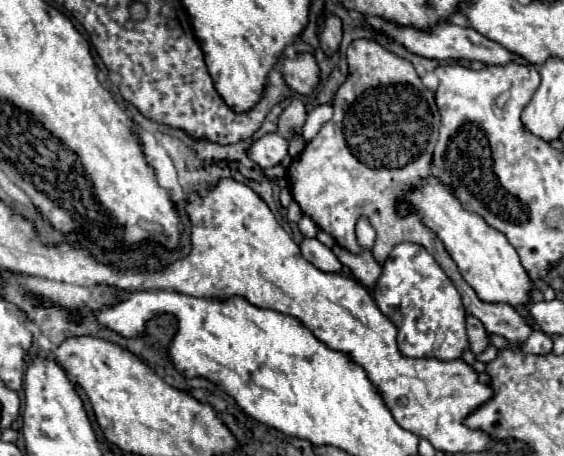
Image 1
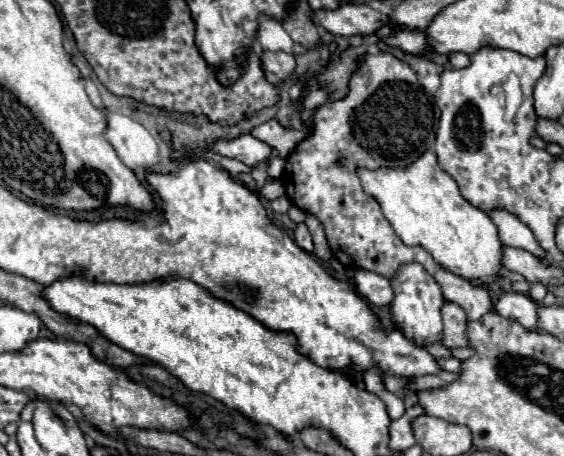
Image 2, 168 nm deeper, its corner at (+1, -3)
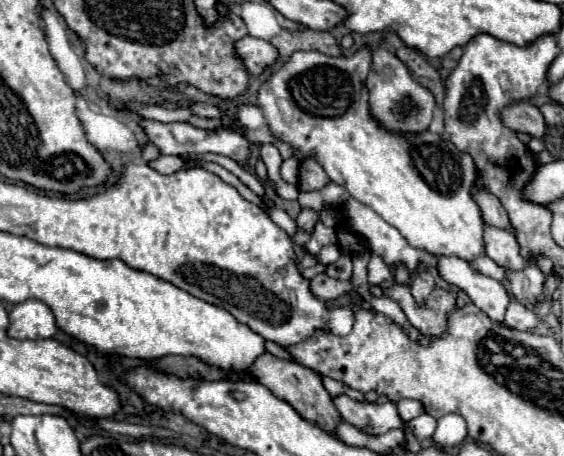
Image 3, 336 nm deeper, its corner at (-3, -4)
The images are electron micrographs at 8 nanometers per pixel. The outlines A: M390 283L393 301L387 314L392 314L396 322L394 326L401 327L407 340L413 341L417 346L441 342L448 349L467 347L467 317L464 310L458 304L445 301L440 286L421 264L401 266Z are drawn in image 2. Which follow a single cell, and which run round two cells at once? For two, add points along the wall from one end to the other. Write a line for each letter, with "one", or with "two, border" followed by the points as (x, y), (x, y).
A: two, border (444, 300), (440, 308), (442, 322), (440, 341)

